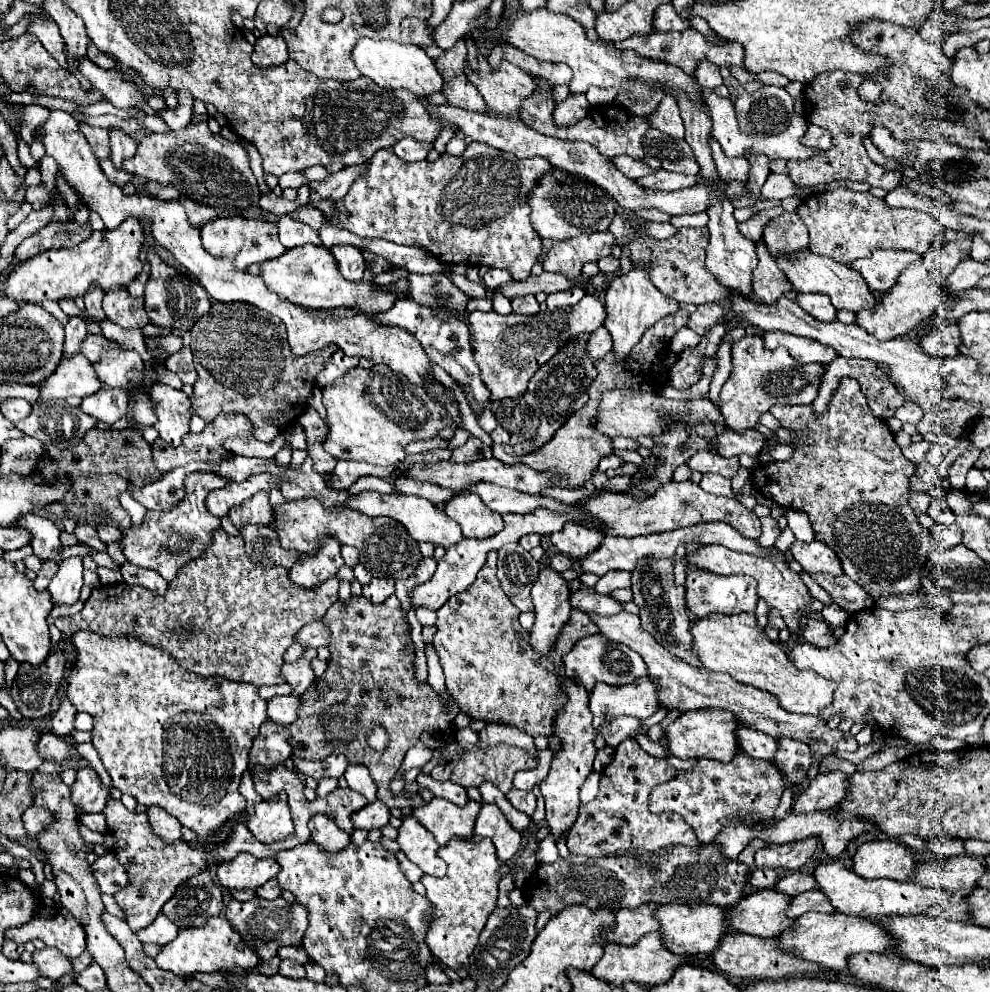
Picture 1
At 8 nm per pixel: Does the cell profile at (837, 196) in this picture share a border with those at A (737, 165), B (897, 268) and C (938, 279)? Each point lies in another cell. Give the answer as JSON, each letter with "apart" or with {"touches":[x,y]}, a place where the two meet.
{"A":"apart","B":{"touches":[885,249]},"C":{"touches":[934,249]}}

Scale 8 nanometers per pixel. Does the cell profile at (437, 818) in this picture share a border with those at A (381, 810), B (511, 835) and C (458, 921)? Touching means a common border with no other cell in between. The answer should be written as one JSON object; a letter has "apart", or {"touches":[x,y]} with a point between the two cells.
{"A":"apart","B":{"touches":[475,820]},"C":{"touches":[455,836]}}

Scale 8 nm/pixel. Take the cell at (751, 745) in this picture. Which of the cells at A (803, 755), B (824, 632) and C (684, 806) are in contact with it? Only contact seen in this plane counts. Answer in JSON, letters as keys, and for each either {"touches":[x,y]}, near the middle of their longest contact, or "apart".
{"A":{"touches":[776,749]},"B":"apart","C":{"touches":[753,757]}}

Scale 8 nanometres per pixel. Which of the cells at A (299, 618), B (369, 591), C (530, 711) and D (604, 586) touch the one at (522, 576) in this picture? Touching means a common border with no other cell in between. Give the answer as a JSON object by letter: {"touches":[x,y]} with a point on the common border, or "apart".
{"A":"apart","B":"apart","C":{"touches":[502,587]},"D":"apart"}

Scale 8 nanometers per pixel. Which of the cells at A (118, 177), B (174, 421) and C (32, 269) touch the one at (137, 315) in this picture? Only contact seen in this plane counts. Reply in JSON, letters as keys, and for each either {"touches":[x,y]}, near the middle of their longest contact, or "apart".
{"A":"apart","B":"apart","C":{"touches":[115,288]}}

